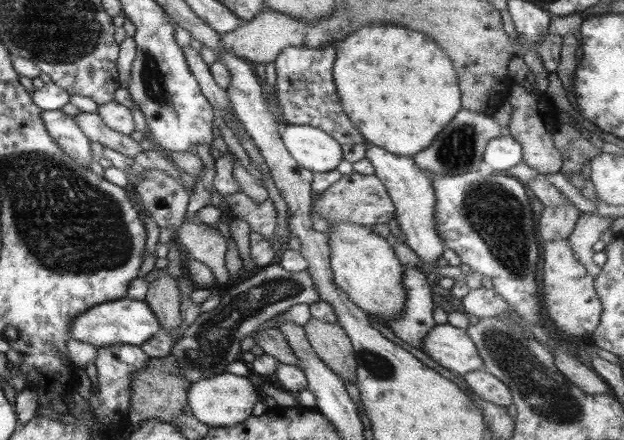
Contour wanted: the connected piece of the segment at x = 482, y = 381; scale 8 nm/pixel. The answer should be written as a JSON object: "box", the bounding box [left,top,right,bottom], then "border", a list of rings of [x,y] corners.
{"box":[462,370,511,408],"border":[[[474,370],[462,375],[464,383],[472,393],[486,402],[506,408],[511,403],[510,390],[490,373]]]}

